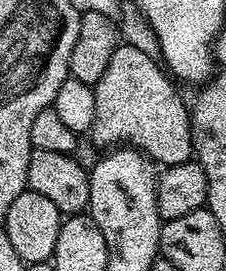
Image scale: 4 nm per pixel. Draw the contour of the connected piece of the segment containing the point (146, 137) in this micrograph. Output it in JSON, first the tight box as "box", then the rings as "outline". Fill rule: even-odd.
{"box":[89,44,192,167],"outline":[[[120,44],[109,60],[109,68],[105,68],[105,76],[101,76],[101,80],[95,83],[93,89],[97,100],[97,112],[93,112],[89,138],[92,138],[97,145],[107,146],[103,148],[134,148],[140,154],[146,154],[152,163],[160,167],[192,161],[189,110],[181,102],[180,87],[172,81],[168,71],[156,59],[145,55],[138,48]]]}

